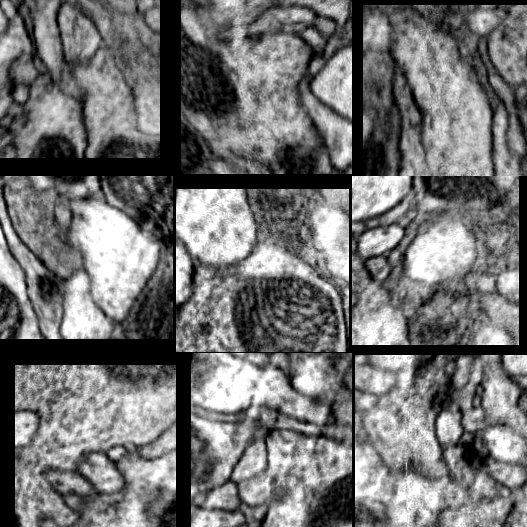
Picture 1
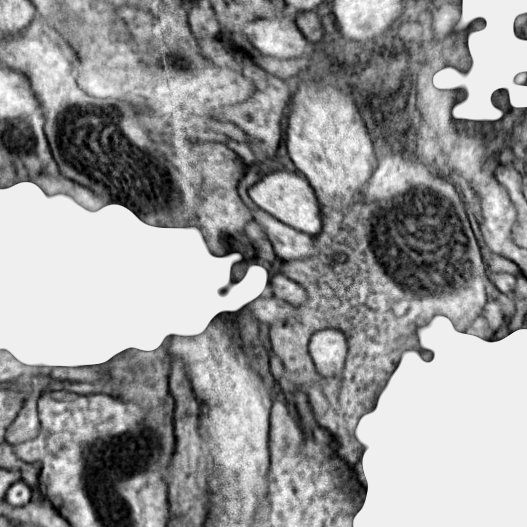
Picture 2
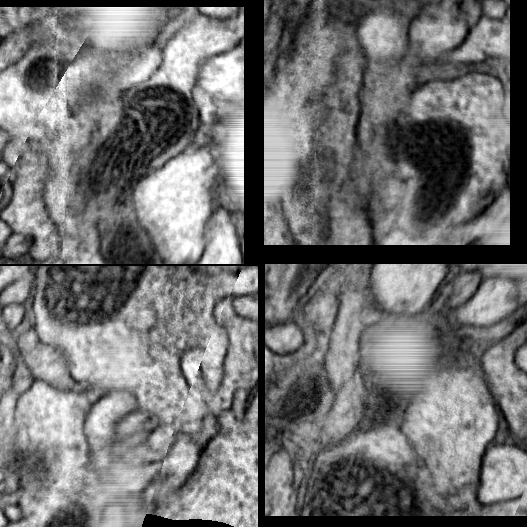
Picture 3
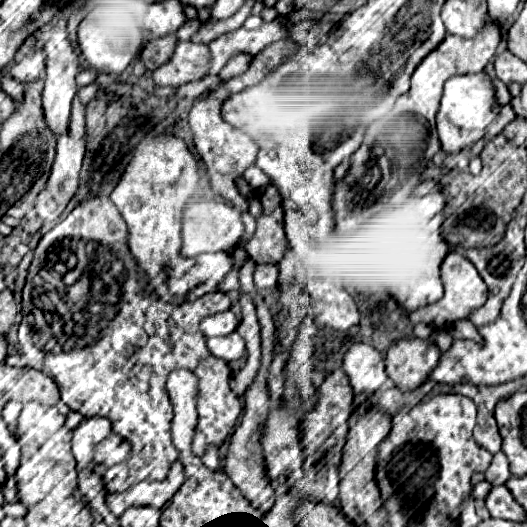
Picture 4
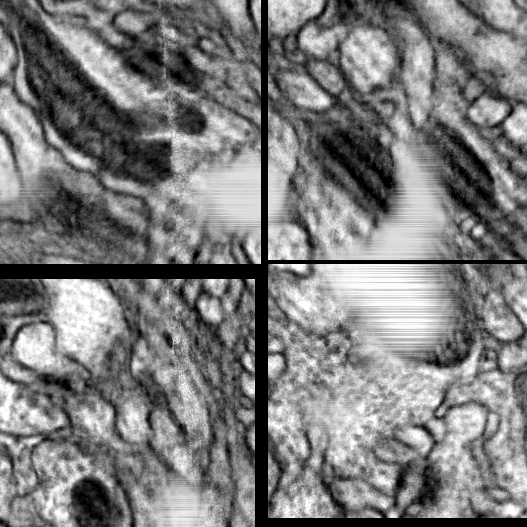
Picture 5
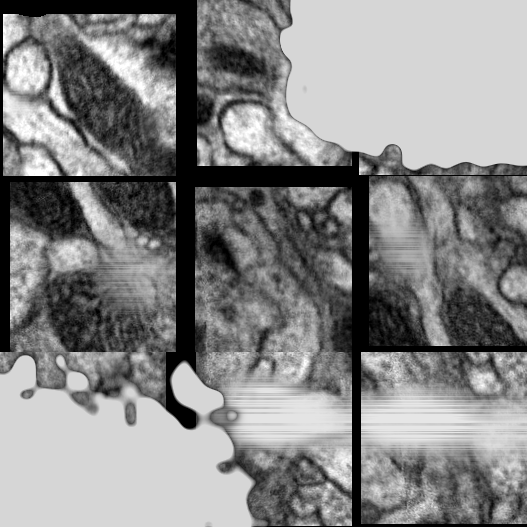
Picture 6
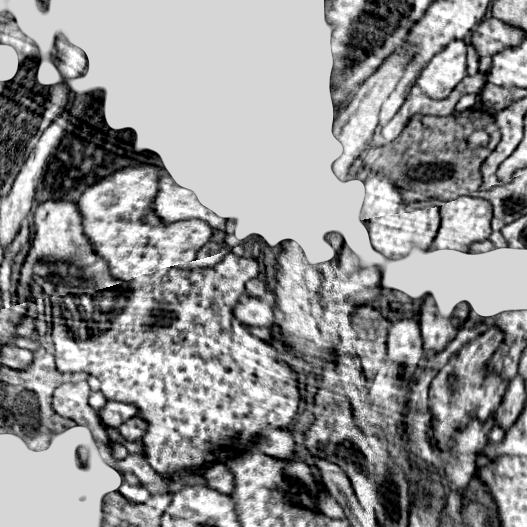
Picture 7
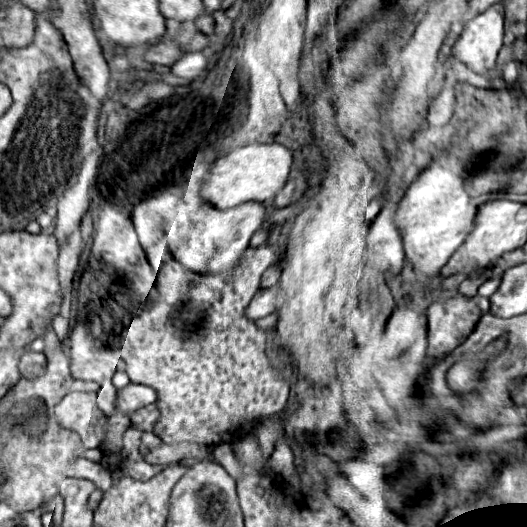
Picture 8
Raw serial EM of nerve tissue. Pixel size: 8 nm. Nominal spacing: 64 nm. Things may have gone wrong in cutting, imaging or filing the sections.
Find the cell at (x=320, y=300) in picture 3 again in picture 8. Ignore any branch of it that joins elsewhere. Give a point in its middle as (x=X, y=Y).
(x=6, y=22)

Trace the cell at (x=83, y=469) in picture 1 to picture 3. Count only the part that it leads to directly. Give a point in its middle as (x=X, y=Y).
(x=116, y=406)

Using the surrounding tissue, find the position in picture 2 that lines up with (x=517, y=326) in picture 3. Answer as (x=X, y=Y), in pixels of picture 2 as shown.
(x=250, y=59)

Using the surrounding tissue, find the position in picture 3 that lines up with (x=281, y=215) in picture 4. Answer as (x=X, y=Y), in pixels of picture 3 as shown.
(x=38, y=184)

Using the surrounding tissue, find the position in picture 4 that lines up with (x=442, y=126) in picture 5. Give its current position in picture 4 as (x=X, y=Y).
(x=36, y=118)

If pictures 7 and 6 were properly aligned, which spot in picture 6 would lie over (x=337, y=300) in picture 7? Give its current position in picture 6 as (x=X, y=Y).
(x=396, y=365)

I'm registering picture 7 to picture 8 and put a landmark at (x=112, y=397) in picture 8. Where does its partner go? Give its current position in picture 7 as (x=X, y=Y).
(x=90, y=417)

